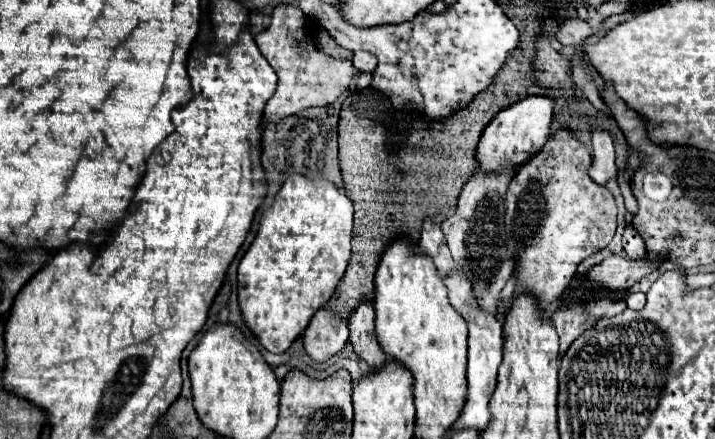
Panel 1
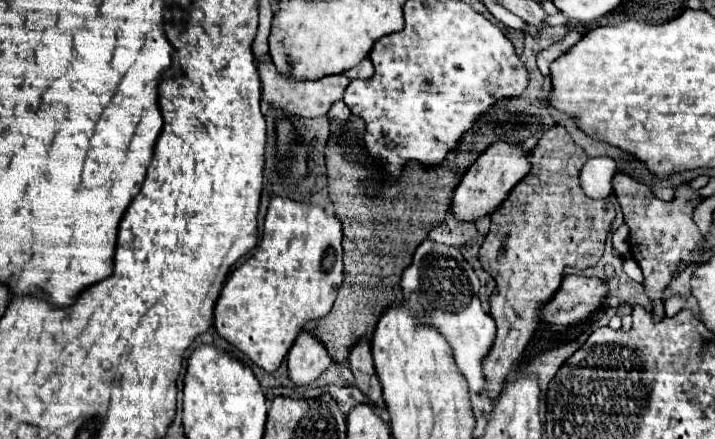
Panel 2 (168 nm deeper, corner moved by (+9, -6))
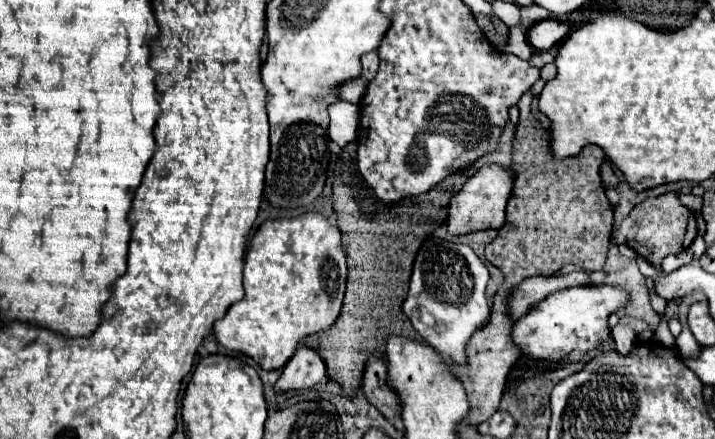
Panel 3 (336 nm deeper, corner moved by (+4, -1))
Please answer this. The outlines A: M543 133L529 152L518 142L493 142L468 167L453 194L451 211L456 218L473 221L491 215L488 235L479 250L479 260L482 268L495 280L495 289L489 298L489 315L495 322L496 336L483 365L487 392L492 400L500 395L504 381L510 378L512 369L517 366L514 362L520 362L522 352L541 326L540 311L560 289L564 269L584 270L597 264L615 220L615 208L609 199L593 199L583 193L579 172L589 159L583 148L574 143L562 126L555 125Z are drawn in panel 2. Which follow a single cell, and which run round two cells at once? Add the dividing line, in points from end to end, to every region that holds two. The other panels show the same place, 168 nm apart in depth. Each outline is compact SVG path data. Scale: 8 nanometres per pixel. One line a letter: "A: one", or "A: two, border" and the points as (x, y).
A: two, border (529, 152), (528, 158), (531, 164), (529, 171), (510, 190), (491, 214)

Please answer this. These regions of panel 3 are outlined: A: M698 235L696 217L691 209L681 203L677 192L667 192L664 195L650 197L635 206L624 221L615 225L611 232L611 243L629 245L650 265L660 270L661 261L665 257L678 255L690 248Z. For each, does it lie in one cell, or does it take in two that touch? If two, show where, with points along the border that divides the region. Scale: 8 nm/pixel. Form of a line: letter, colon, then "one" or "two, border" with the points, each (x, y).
A: one

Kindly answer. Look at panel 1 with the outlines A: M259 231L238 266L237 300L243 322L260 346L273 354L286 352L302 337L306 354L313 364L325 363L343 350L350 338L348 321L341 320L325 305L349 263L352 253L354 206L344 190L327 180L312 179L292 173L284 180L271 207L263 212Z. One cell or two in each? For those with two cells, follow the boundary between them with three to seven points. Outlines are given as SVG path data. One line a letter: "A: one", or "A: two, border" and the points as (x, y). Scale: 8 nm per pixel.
A: two, border (324, 306), (310, 318), (302, 332), (302, 336)

